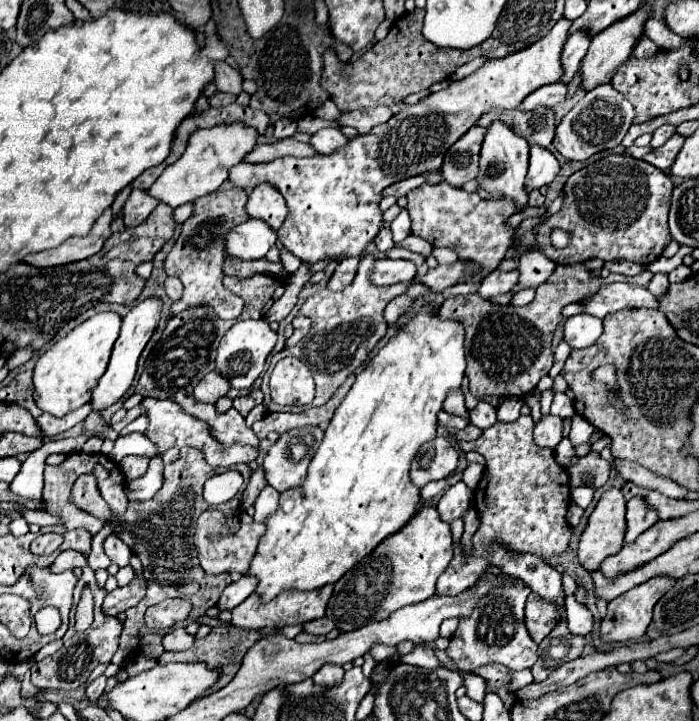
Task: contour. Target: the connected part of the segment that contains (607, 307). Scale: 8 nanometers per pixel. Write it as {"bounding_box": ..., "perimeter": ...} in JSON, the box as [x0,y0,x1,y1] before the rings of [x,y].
{"bounding_box":[581,283,659,319],"perimeter":[[[611,283],[609,287],[603,287],[593,297],[583,299],[581,305],[585,307],[585,313],[591,313],[599,319],[603,319],[609,313],[625,311],[625,309],[657,309],[659,301],[653,297],[645,287],[627,285],[627,283]]]}

